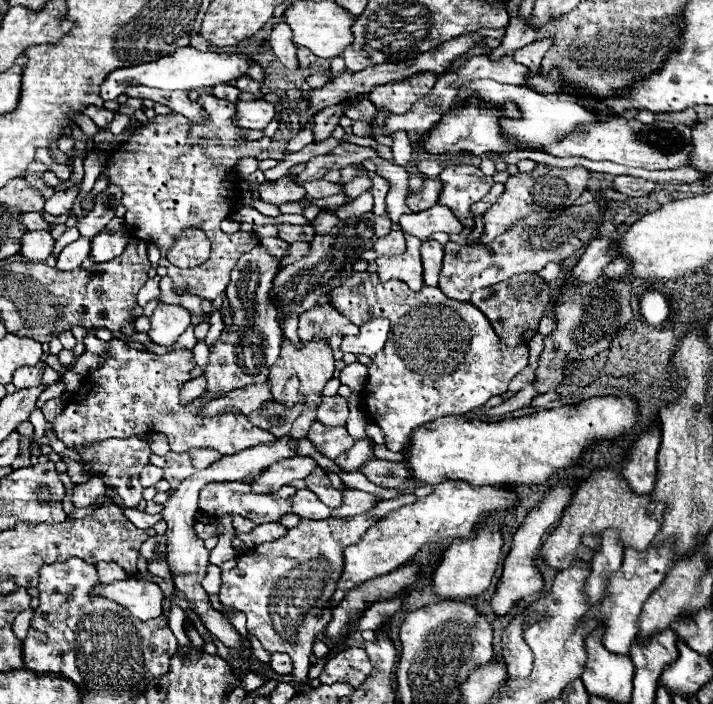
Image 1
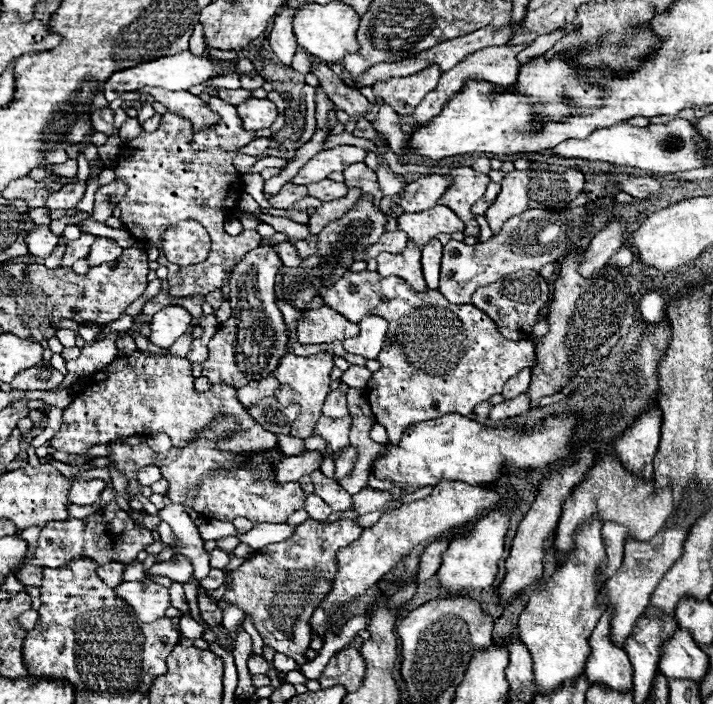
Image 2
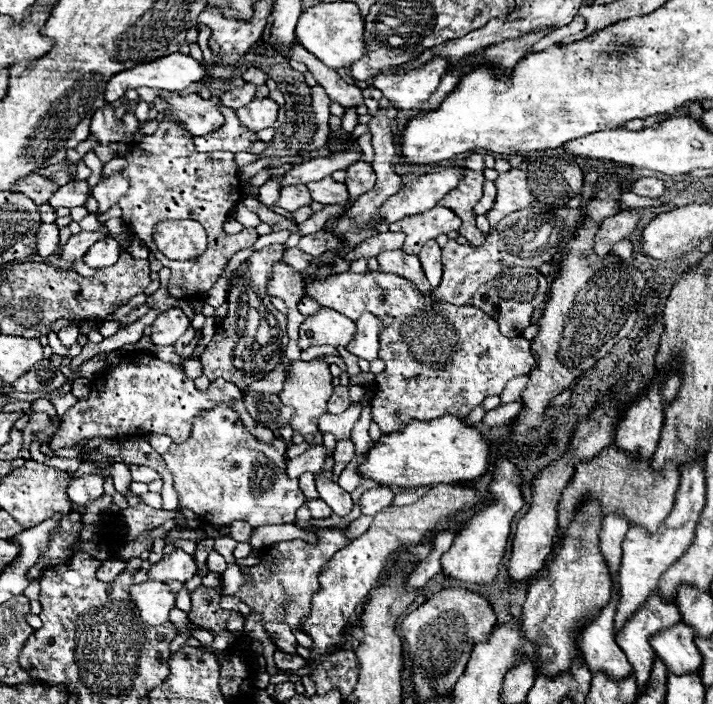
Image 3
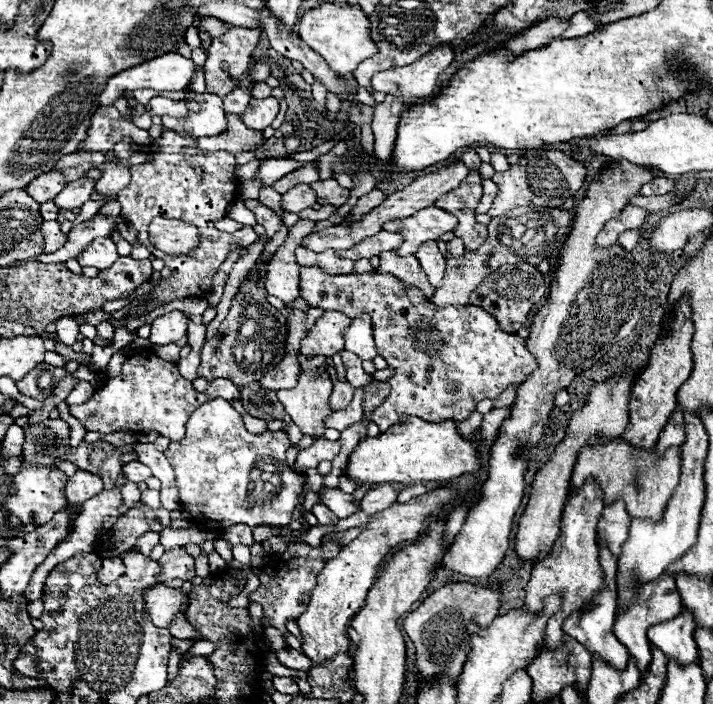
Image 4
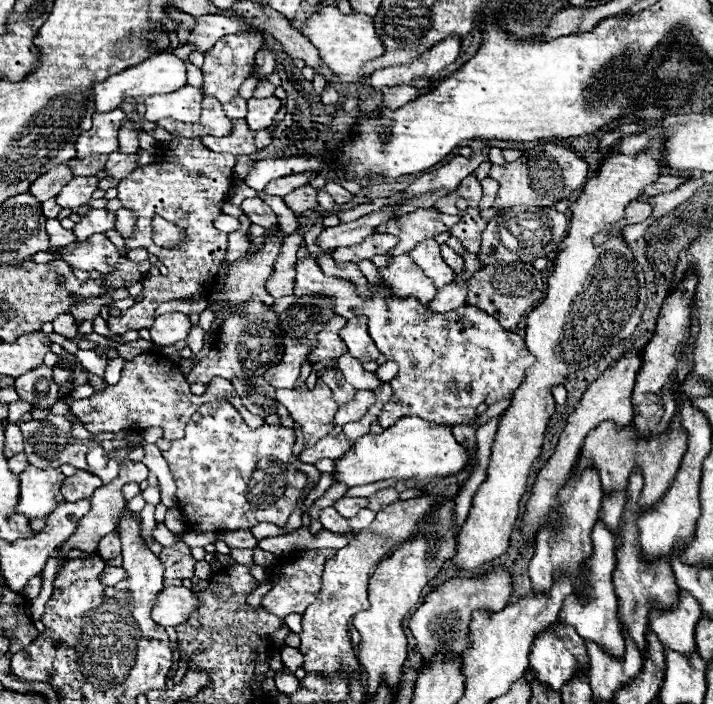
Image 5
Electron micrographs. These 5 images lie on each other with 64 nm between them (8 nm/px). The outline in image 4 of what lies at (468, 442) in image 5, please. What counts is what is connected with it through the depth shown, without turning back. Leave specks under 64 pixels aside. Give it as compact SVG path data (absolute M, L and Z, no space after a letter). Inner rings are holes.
M472 412L466 422L458 424L458 434L468 440L468 438L474 436L474 432L480 428L480 424L482 424L482 414L480 412Z

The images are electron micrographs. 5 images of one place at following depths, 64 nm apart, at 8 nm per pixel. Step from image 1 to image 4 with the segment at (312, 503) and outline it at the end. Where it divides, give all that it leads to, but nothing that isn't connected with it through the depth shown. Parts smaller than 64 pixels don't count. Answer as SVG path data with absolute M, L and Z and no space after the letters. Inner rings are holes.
M316 504L312 508L312 514L318 518L318 522L322 526L332 526L332 524L338 524L340 518L336 518L336 514L332 514L332 510L328 510L324 504Z

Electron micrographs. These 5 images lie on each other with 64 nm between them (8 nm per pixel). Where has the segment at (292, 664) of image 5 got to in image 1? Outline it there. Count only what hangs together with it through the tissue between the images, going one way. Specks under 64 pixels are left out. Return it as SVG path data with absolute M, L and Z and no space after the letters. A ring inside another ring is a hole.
M272 654L270 666L276 670L276 674L290 674L292 672L292 660L288 654Z

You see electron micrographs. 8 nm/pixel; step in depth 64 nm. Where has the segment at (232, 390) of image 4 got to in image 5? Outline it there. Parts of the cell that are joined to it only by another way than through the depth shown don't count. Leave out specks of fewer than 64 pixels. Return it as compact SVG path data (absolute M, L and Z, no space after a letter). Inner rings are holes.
M140 354L132 362L126 362L122 368L122 378L118 384L108 386L104 392L94 392L92 398L84 398L80 402L70 402L70 410L80 418L80 422L86 426L88 432L120 432L120 430L144 430L150 426L160 426L164 430L166 440L180 440L184 438L184 426L192 418L198 406L204 402L224 400L230 402L238 414L244 418L244 422L250 428L258 428L264 424L264 420L252 412L248 412L234 386L222 377L216 377L206 385L204 394L197 396L190 392L190 386L180 372L180 366L168 358L160 358L154 354ZM222 390L222 396L220 396Z

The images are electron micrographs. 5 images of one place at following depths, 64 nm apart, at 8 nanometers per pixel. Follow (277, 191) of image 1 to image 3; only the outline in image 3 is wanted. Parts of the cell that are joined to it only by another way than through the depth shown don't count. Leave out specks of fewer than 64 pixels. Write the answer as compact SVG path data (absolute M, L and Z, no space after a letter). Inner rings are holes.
M288 186L280 192L280 200L276 202L276 206L288 210L288 212L296 212L302 206L310 206L312 204L312 196L308 194L306 186Z

